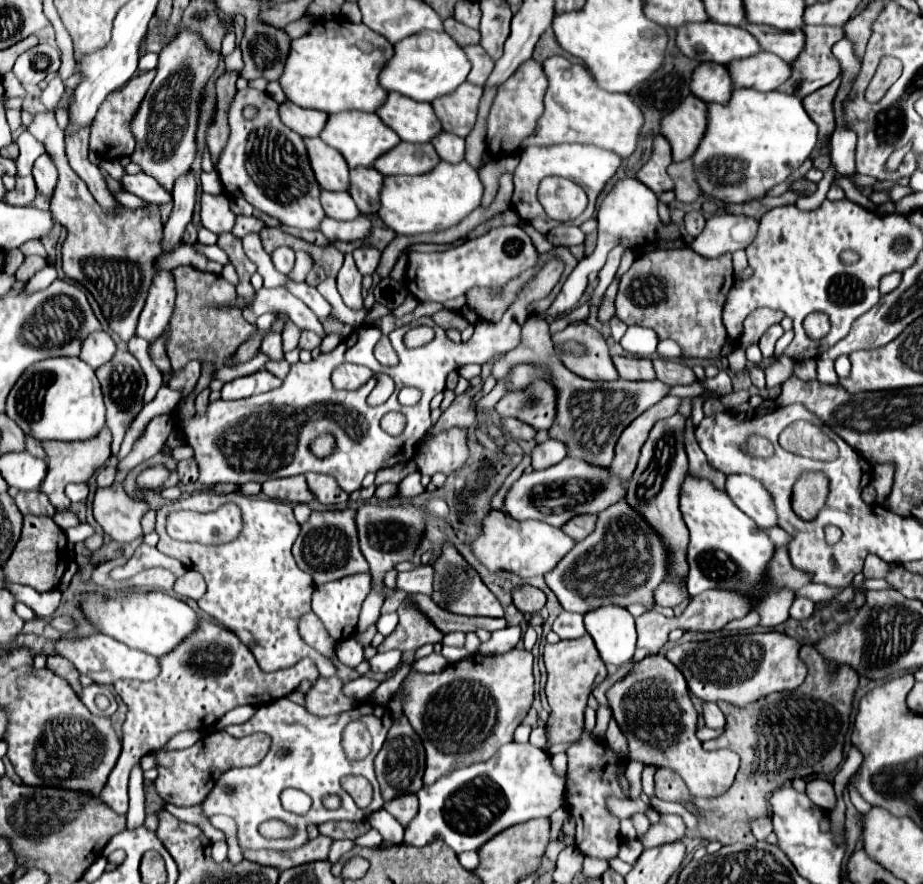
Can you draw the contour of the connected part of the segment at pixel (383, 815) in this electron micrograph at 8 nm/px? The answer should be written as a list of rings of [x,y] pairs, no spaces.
[[[385,809],[375,811],[369,817],[369,823],[371,823],[373,829],[377,829],[381,833],[383,841],[391,841],[391,843],[403,841],[403,825],[393,815],[389,815]]]

